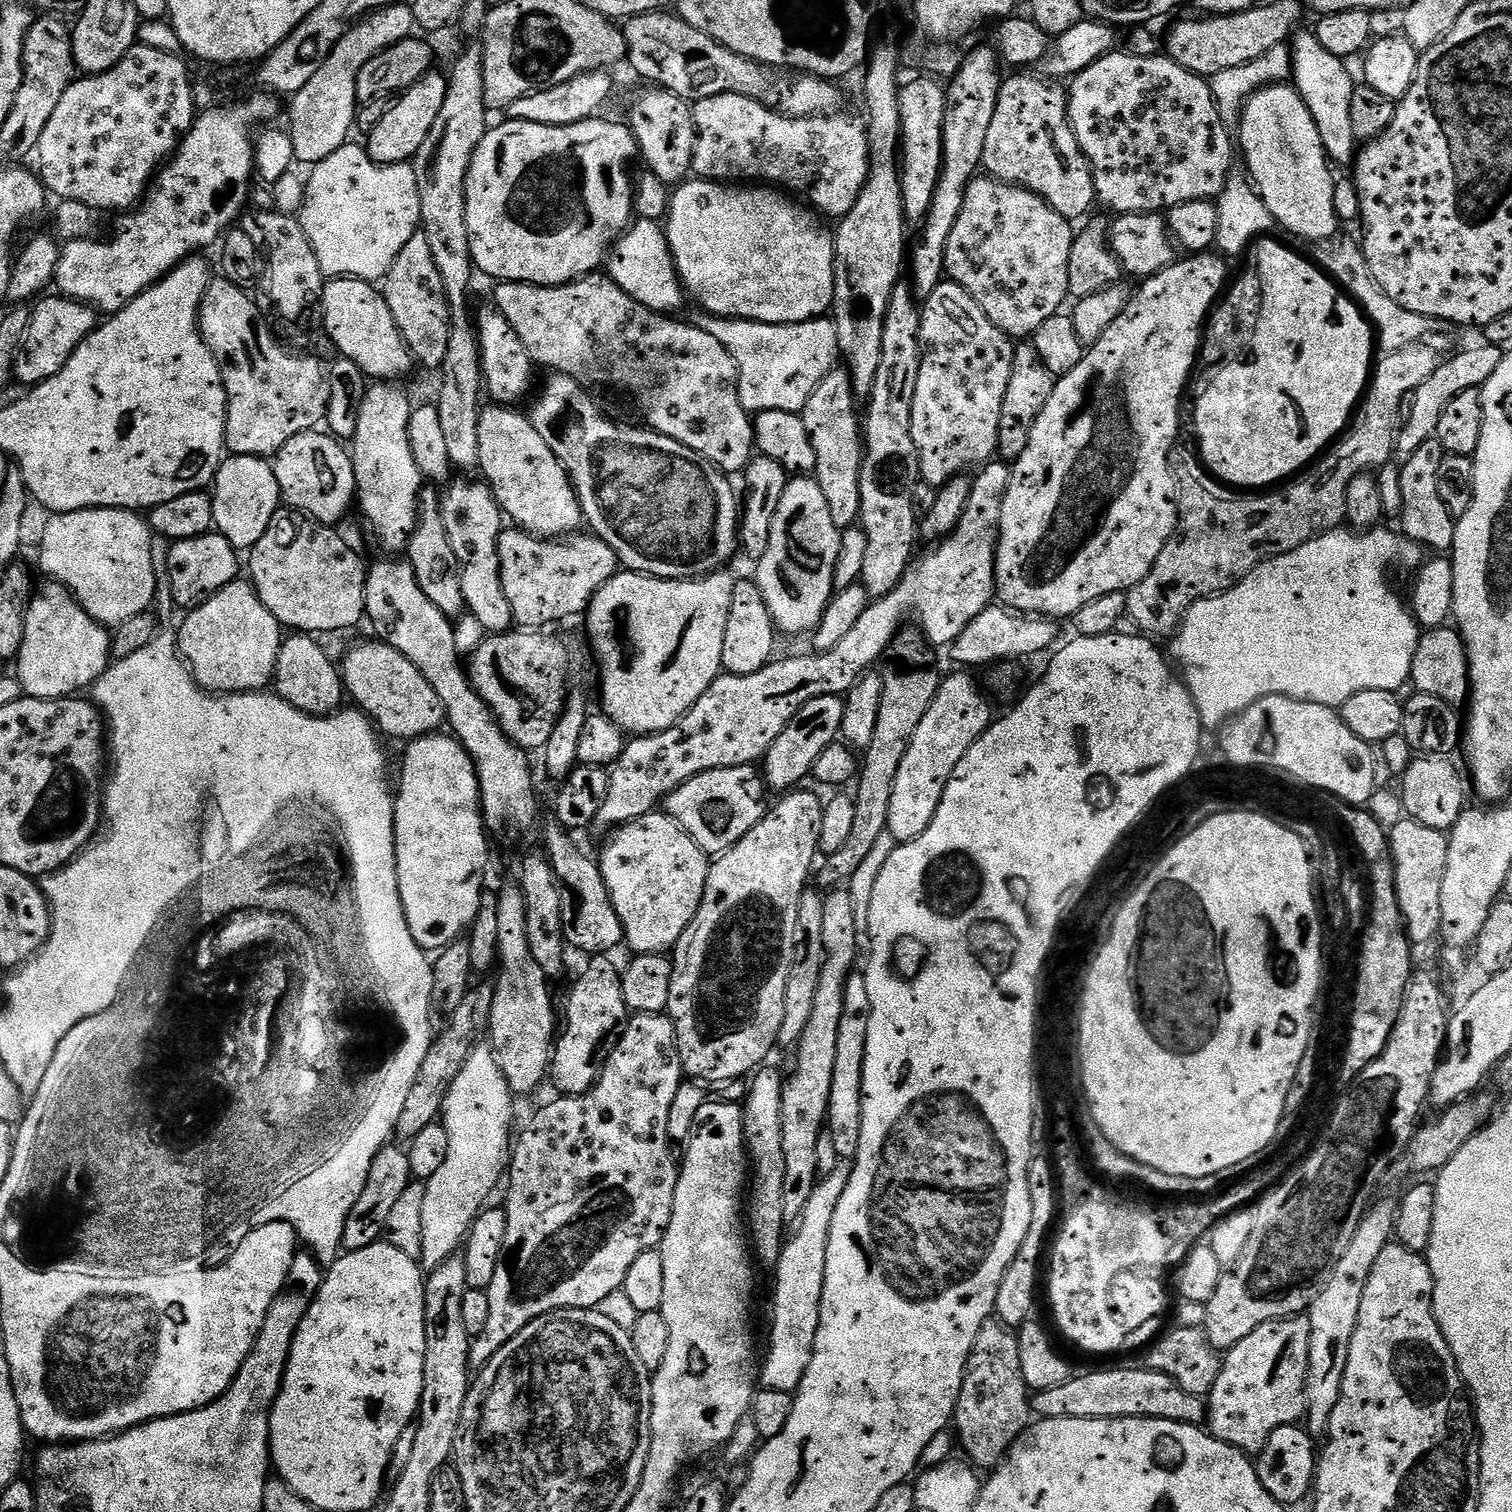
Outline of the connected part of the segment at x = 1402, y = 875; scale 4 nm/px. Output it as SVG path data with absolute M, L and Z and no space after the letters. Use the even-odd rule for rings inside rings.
M1405 818L1390 830L1392 857L1396 863L1398 902L1404 915L1404 929L1413 945L1428 944L1440 936L1442 922L1442 878L1448 861L1448 836L1417 820Z

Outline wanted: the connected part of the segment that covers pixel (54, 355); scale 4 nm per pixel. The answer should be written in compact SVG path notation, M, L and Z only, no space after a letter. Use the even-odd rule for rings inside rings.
M63 294L55 295L45 295L37 299L36 309L34 307L31 309L28 334L24 338L24 343L20 345L20 351L17 352L16 361L12 367L15 379L28 384L24 386L41 384L43 380L58 374L62 366L70 362L74 350L78 350L80 343L98 327L98 319L96 320L98 312L91 304L77 302Z

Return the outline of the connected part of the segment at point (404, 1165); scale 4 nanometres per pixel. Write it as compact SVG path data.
M396 1142L388 1143L370 1165L370 1178L366 1178L366 1186L362 1186L362 1194L358 1194L358 1202L354 1202L354 1210L350 1210L350 1218L346 1218L344 1223L342 1230L344 1252L362 1250L366 1246L377 1243L385 1235L390 1210L394 1210L398 1198L402 1198L408 1185L413 1183L411 1155L405 1149L403 1152L399 1146L401 1147Z

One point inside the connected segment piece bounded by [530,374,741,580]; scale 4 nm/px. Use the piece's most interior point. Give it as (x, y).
(665, 510)

